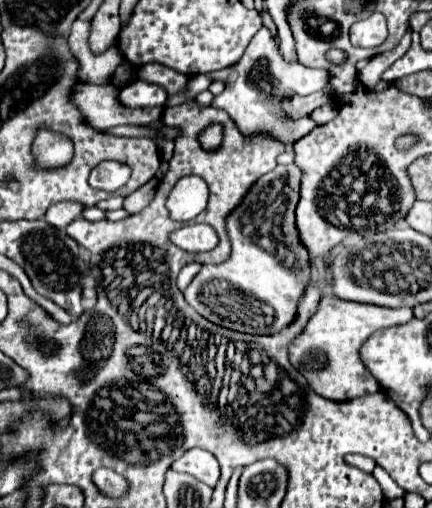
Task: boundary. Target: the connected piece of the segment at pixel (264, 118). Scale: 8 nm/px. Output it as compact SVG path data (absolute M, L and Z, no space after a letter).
M262 26L256 36L250 40L250 46L246 48L244 56L228 68L214 71L211 74L196 74L196 76L189 76L185 91L178 93L174 96L168 96L166 107L177 106L190 100L194 100L198 92L203 92L209 88L210 84L216 80L216 78L222 78L226 84L224 92L220 96L214 98L212 106L214 108L222 108L226 110L232 120L238 124L238 128L242 130L242 134L246 136L252 136L254 132L264 132L268 128L274 128L274 134L284 142L284 144L290 144L290 142L296 142L302 138L302 134L310 132L312 128L316 128L314 122L308 124L308 120L298 120L298 122L282 122L278 118L278 102L280 98L284 96L284 88L288 86L294 86L296 92L304 92L304 84L328 84L328 74L326 70L310 70L302 64L286 64L276 48L276 40L272 36L272 32Z

